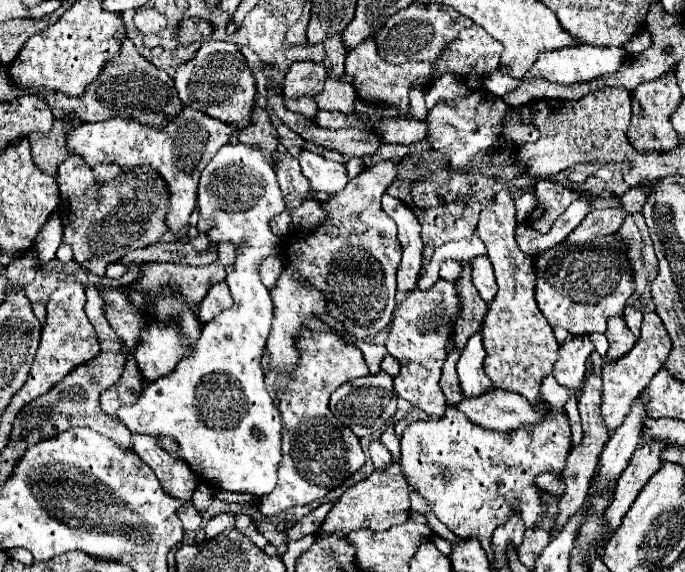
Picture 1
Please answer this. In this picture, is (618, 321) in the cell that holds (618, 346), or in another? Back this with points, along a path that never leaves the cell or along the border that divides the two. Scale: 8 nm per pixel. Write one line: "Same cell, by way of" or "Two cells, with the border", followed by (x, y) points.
Same cell, by way of (620, 344)

